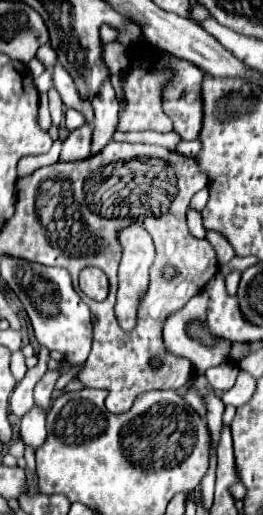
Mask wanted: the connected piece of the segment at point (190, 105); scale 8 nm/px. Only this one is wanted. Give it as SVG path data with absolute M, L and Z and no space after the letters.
M170 56L170 64L172 64L172 82L168 86L162 88L162 110L164 114L168 114L174 122L174 132L182 138L182 140L196 140L202 128L202 94L200 94L200 86L202 86L202 70L198 70L196 66L192 66L186 60L176 60Z

